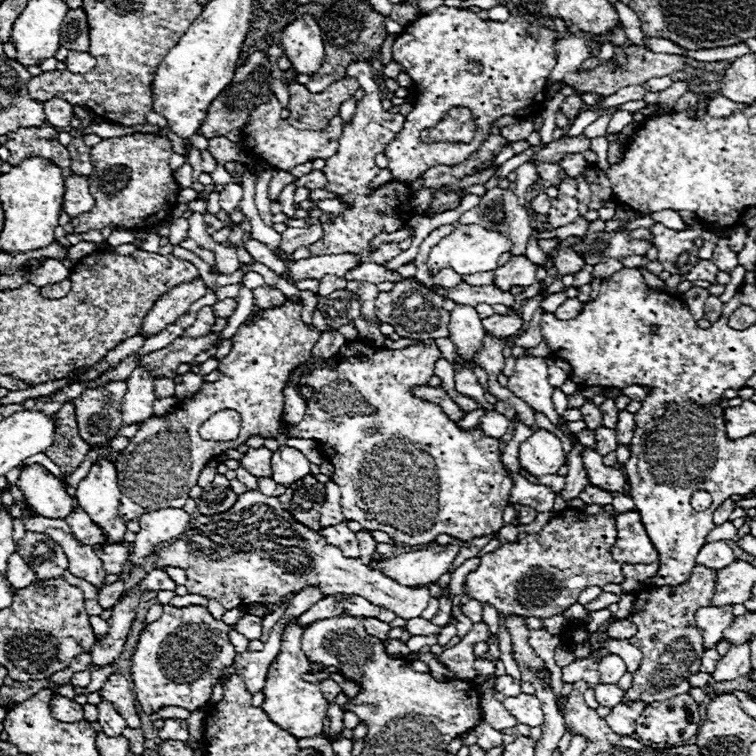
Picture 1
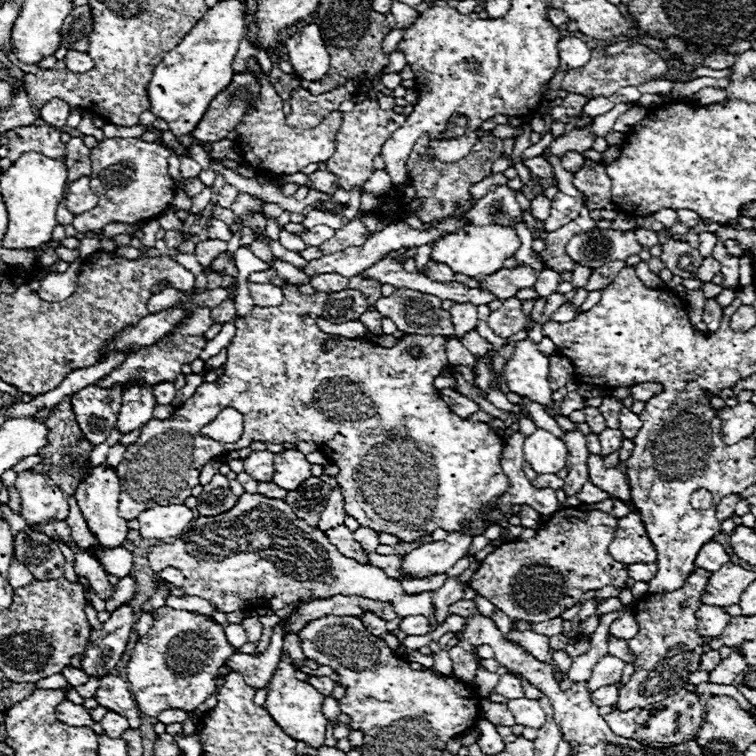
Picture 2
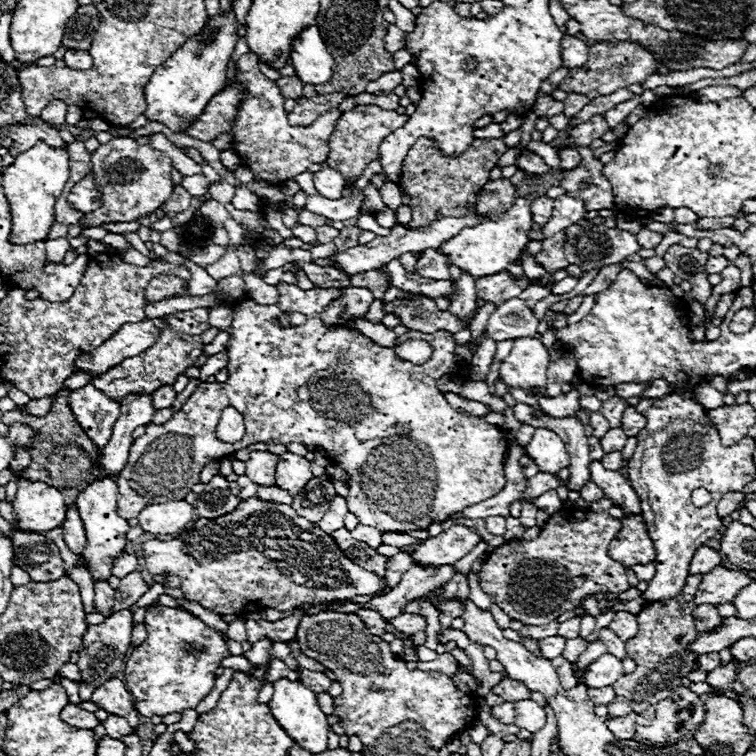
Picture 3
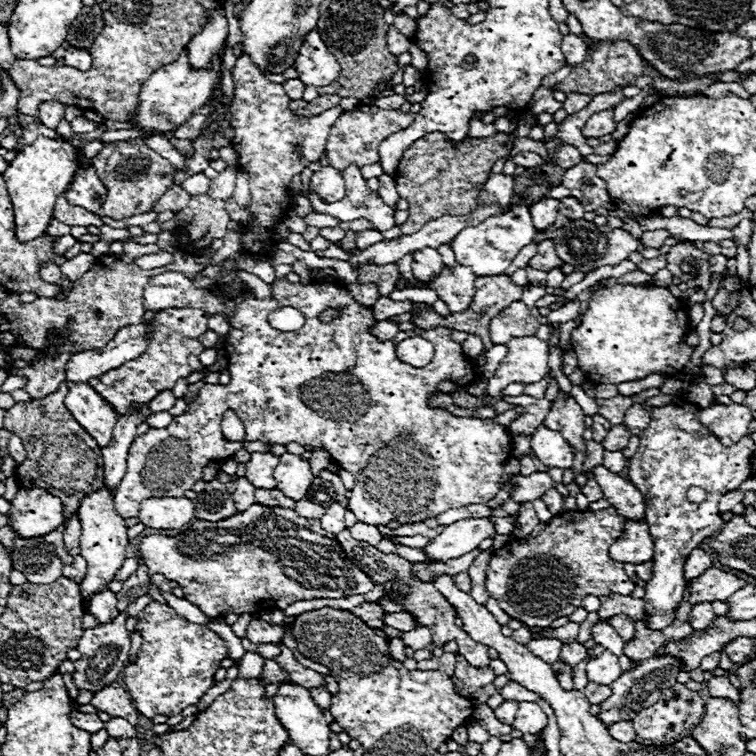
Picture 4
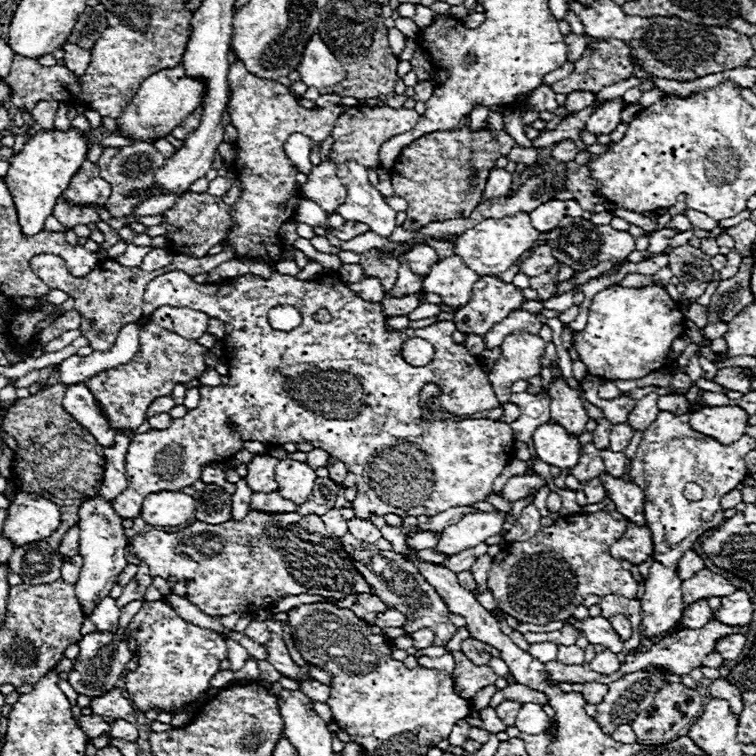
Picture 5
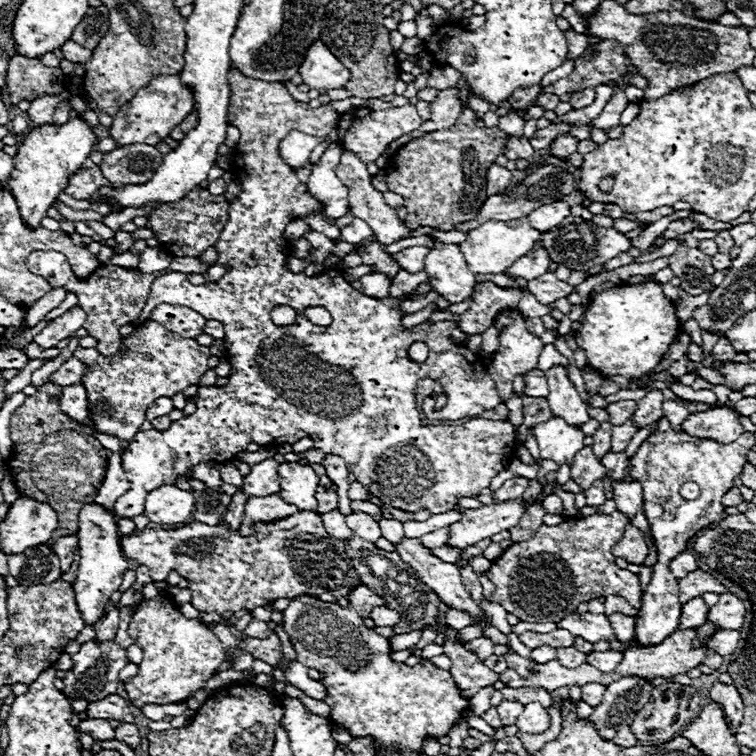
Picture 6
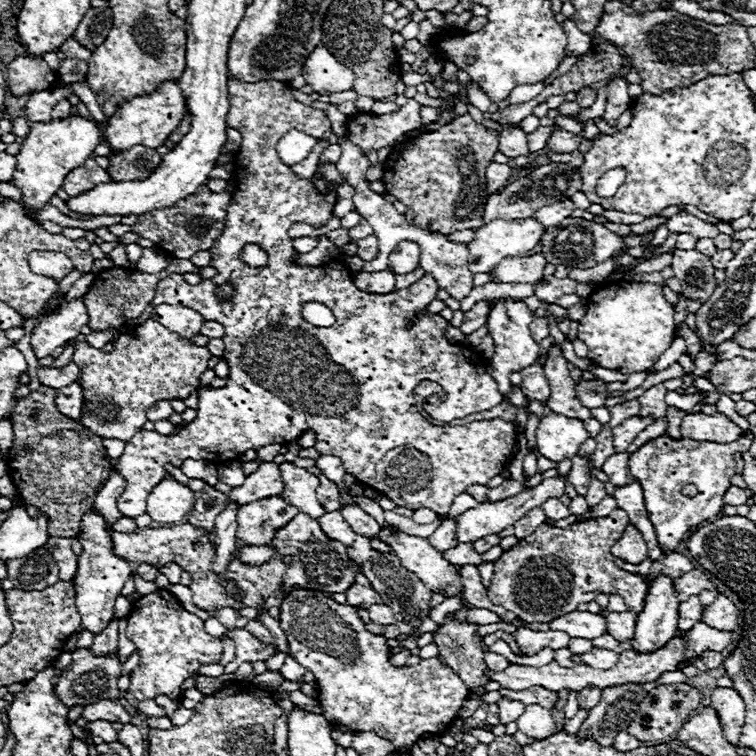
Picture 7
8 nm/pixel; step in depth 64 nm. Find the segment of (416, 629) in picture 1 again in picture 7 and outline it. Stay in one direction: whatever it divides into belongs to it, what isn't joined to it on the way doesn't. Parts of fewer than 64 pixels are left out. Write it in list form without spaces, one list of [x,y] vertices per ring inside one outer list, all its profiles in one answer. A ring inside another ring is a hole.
[[[374,604],[374,606],[370,606],[368,614],[370,614],[370,620],[374,624],[380,624],[380,626],[390,626],[396,620],[394,612],[386,604]]]

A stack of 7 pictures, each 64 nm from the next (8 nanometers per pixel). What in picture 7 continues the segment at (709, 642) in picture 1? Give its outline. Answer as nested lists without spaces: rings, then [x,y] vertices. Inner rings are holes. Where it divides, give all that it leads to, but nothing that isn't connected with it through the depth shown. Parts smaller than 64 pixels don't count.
[[[690,596],[686,602],[680,602],[678,606],[678,630],[688,630],[692,624],[698,624],[702,620],[704,604],[698,596]]]

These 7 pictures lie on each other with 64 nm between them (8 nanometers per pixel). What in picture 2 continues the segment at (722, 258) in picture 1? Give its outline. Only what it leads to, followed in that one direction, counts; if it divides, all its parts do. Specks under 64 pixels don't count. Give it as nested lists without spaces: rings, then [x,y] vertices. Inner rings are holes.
[[[718,242],[714,246],[712,258],[716,258],[720,262],[720,272],[724,274],[724,284],[722,288],[730,288],[730,286],[738,286],[738,256],[732,256],[726,252],[726,246],[722,242]]]

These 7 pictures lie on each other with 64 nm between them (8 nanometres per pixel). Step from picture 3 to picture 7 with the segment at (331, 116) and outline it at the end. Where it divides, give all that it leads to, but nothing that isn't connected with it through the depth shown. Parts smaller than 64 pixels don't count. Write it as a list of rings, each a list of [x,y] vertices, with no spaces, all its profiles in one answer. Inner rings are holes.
[[[232,78],[232,80],[228,82],[228,100],[230,100],[230,112],[228,112],[226,124],[228,124],[230,128],[236,128],[236,130],[242,134],[242,144],[240,144],[240,150],[238,150],[238,154],[236,154],[236,170],[234,170],[234,176],[236,176],[236,194],[232,196],[230,206],[226,208],[228,214],[226,214],[226,226],[224,226],[224,232],[218,236],[216,244],[210,248],[210,252],[212,252],[212,266],[218,270],[218,276],[212,278],[212,280],[202,280],[200,284],[192,286],[192,284],[188,284],[188,282],[184,280],[183,275],[170,274],[170,276],[166,276],[164,280],[160,280],[160,282],[156,284],[156,294],[154,294],[152,302],[148,304],[148,308],[146,308],[136,320],[128,320],[128,326],[138,326],[138,324],[144,324],[144,320],[148,320],[148,316],[152,314],[154,306],[160,306],[160,304],[172,304],[172,306],[178,306],[178,304],[180,304],[180,306],[186,306],[186,308],[192,308],[192,310],[200,312],[200,314],[204,316],[204,320],[216,320],[216,322],[220,322],[220,324],[226,328],[226,334],[224,334],[224,338],[222,338],[222,340],[224,340],[224,350],[226,350],[226,352],[224,352],[222,358],[224,358],[224,360],[228,362],[228,366],[230,366],[228,382],[226,382],[224,388],[200,388],[200,390],[198,390],[198,416],[196,416],[192,422],[188,422],[188,424],[178,424],[176,430],[174,430],[174,434],[170,434],[170,436],[162,436],[162,434],[156,434],[154,430],[140,430],[130,442],[126,442],[126,450],[124,450],[124,454],[122,454],[122,456],[118,458],[118,462],[116,462],[116,468],[120,470],[120,474],[128,480],[128,486],[126,486],[124,494],[122,494],[120,500],[118,500],[118,508],[120,508],[122,516],[136,518],[136,516],[140,516],[140,514],[146,512],[146,496],[148,496],[148,492],[152,492],[152,488],[154,488],[156,484],[160,484],[160,480],[164,480],[164,476],[168,476],[168,472],[166,472],[166,464],[172,464],[172,466],[178,466],[178,468],[180,468],[182,462],[188,460],[188,458],[192,458],[192,460],[210,460],[210,462],[214,462],[214,464],[224,464],[224,462],[228,462],[230,458],[236,458],[236,456],[244,454],[244,452],[250,450],[250,448],[258,450],[258,448],[262,448],[262,446],[266,446],[266,444],[288,444],[288,442],[294,442],[294,440],[298,440],[306,430],[314,430],[314,432],[316,432],[318,438],[316,438],[314,448],[316,448],[320,454],[330,454],[330,456],[338,456],[338,458],[342,458],[344,468],[346,468],[348,474],[354,474],[354,478],[356,478],[358,482],[368,484],[368,486],[374,488],[376,492],[384,494],[384,496],[390,498],[396,506],[410,508],[410,510],[430,508],[430,510],[436,512],[436,514],[448,514],[448,510],[450,510],[454,498],[460,496],[460,494],[464,494],[468,486],[474,486],[474,484],[482,484],[482,486],[486,486],[494,476],[498,476],[498,474],[508,466],[510,456],[512,456],[512,450],[514,450],[514,444],[516,444],[516,434],[518,434],[518,432],[516,432],[516,426],[514,426],[512,422],[506,422],[506,420],[478,420],[478,422],[470,422],[470,424],[466,424],[466,426],[438,428],[438,426],[430,424],[430,422],[418,412],[418,406],[416,406],[416,402],[414,402],[414,388],[416,388],[422,380],[432,380],[432,382],[438,382],[446,392],[458,392],[458,390],[460,390],[460,394],[462,394],[462,398],[464,398],[462,402],[470,402],[470,396],[466,396],[466,394],[472,392],[472,388],[470,388],[468,382],[464,382],[464,380],[470,380],[470,372],[462,372],[462,370],[460,370],[460,368],[462,368],[460,364],[466,360],[466,356],[472,356],[472,358],[476,356],[480,362],[482,362],[482,358],[480,358],[478,354],[474,354],[472,350],[464,348],[464,346],[450,344],[448,338],[446,338],[446,328],[448,328],[450,324],[448,324],[448,320],[440,318],[438,314],[430,314],[430,316],[424,316],[424,314],[422,314],[414,326],[408,326],[408,320],[410,320],[414,314],[422,312],[422,310],[434,300],[434,294],[438,292],[438,284],[436,284],[436,280],[434,280],[428,272],[426,272],[416,284],[412,284],[410,288],[404,288],[404,290],[398,290],[398,292],[390,292],[390,294],[368,294],[368,292],[362,292],[362,290],[358,290],[358,288],[354,286],[354,282],[352,282],[352,274],[350,274],[350,270],[344,266],[344,262],[334,260],[334,262],[322,264],[322,266],[318,266],[318,268],[312,268],[312,266],[304,266],[304,268],[302,268],[302,266],[296,266],[296,264],[294,264],[294,256],[298,256],[298,252],[296,252],[294,246],[292,246],[292,238],[288,236],[288,228],[290,228],[294,222],[308,222],[308,224],[312,224],[312,226],[316,226],[316,228],[324,226],[324,224],[332,218],[332,206],[334,206],[334,202],[336,202],[336,194],[334,194],[334,192],[330,192],[330,194],[318,194],[318,192],[314,192],[314,184],[312,184],[312,180],[302,180],[302,178],[298,178],[298,176],[290,170],[290,166],[286,166],[286,164],[278,158],[276,144],[278,144],[278,140],[280,140],[288,130],[294,130],[294,128],[300,130],[300,132],[304,132],[304,134],[310,134],[310,136],[314,136],[314,138],[322,138],[324,132],[330,130],[330,120],[328,120],[328,116],[326,116],[324,110],[308,108],[308,106],[300,104],[298,100],[294,100],[294,96],[292,96],[292,92],[290,92],[290,86],[286,86],[284,82],[272,82],[272,80],[268,82],[268,80],[266,80],[266,82],[252,82],[252,84],[248,84],[248,82],[240,82],[240,80],[234,80],[234,78]],[[246,244],[258,244],[258,246],[268,254],[268,264],[262,266],[262,268],[250,268],[246,262],[242,262],[240,254],[242,254],[242,250],[244,250]],[[220,284],[232,284],[232,286],[234,286],[234,296],[232,296],[232,300],[224,302],[224,300],[220,300],[220,298],[216,296],[216,288],[218,288]],[[306,302],[320,302],[320,304],[328,306],[328,308],[332,310],[334,318],[336,318],[334,326],[318,328],[318,326],[308,324],[308,322],[302,318],[302,314],[300,314],[300,310],[302,310],[302,306],[304,306]],[[392,448],[396,448],[396,460],[382,460],[382,456],[384,456],[388,450],[392,450]]]

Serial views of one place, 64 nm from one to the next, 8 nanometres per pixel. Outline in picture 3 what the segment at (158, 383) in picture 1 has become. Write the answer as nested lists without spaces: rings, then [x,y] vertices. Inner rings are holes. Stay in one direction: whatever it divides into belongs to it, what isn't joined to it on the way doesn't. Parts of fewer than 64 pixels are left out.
[[[164,386],[164,388],[158,388],[154,394],[152,394],[152,402],[154,402],[154,408],[170,408],[172,402],[176,398],[176,392],[172,386]]]

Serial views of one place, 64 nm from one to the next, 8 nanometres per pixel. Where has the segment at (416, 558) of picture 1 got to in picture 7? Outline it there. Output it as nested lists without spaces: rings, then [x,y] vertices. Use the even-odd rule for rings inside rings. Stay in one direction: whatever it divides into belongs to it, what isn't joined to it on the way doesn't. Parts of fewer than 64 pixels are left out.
[[[560,476],[548,478],[548,480],[542,480],[542,484],[538,484],[534,490],[524,490],[524,492],[520,492],[520,494],[508,498],[508,500],[500,500],[496,504],[482,502],[476,508],[466,510],[464,514],[458,516],[458,520],[460,520],[460,534],[456,534],[456,540],[460,540],[460,544],[464,544],[464,542],[476,542],[476,540],[480,540],[484,536],[498,534],[498,532],[514,526],[514,522],[520,520],[534,506],[540,506],[548,498],[560,498],[564,494],[564,484],[566,484],[566,480],[560,478]]]

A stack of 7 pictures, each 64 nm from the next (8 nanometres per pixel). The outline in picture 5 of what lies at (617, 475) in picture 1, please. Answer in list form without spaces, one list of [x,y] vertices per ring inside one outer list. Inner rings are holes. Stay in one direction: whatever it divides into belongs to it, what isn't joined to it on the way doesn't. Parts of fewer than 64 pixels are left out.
[[[610,474],[600,476],[600,482],[604,484],[606,496],[614,502],[616,512],[620,512],[622,516],[628,516],[628,520],[634,524],[646,526],[644,492],[640,490],[640,486],[636,486],[634,482],[626,482],[622,478],[614,478]]]

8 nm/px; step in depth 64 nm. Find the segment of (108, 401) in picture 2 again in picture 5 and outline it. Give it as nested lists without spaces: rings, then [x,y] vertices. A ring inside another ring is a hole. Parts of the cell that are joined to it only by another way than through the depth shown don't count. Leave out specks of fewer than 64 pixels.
[[[86,384],[68,386],[62,404],[78,424],[88,428],[88,432],[96,436],[100,446],[108,448],[114,444],[114,430],[108,428],[108,418],[104,416],[104,412],[100,412],[96,398],[90,394],[90,388]]]

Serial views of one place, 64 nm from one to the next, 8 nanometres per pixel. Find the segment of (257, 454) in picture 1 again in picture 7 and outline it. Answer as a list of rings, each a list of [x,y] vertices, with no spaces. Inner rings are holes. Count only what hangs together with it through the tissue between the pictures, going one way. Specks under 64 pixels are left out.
[[[262,462],[256,472],[246,476],[246,480],[240,488],[234,488],[228,494],[228,498],[230,498],[230,502],[238,502],[242,506],[252,500],[280,496],[282,490],[284,490],[284,484],[282,484],[278,464],[276,462]]]

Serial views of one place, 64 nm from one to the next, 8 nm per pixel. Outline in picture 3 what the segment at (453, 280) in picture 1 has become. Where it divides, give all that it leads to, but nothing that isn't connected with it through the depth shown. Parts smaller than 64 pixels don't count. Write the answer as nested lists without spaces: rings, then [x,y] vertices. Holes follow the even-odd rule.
[[[424,250],[422,256],[418,258],[416,264],[416,274],[424,276],[424,278],[432,278],[432,280],[450,280],[450,272],[448,272],[448,264],[444,260],[444,256],[440,256],[434,250]]]

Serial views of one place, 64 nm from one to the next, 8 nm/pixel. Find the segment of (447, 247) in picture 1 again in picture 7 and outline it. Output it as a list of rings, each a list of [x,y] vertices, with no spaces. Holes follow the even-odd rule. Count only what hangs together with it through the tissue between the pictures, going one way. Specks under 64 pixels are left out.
[[[520,218],[520,220],[492,220],[480,228],[474,230],[474,240],[466,244],[468,248],[468,268],[478,273],[492,272],[504,258],[512,256],[528,256],[528,252],[540,242],[544,230],[540,224],[532,218]]]

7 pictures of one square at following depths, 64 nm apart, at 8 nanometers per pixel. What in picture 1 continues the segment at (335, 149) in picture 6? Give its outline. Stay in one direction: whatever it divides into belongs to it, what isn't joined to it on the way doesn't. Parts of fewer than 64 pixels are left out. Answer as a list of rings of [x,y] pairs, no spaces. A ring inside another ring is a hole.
[[[312,170],[310,174],[298,178],[294,184],[296,184],[296,186],[304,186],[304,188],[308,188],[308,190],[316,190],[316,188],[324,188],[326,176],[324,176],[320,170]]]

